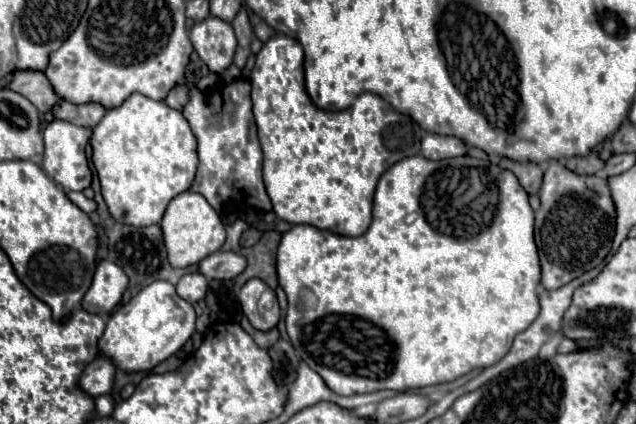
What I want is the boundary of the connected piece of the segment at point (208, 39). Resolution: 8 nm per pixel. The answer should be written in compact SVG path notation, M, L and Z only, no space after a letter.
M209 16L191 28L189 38L211 72L221 74L233 62L237 40L229 22Z

